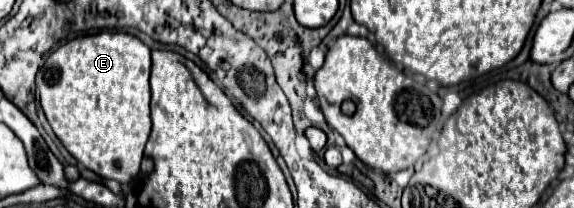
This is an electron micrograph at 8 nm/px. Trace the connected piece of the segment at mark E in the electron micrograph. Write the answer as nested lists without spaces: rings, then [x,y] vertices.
[[[125,32],[82,34],[51,52],[37,72],[37,92],[55,136],[69,150],[69,154],[101,178],[123,184],[131,182],[139,174],[143,150],[151,132],[149,76],[151,50],[139,38]]]

